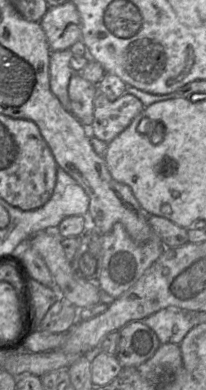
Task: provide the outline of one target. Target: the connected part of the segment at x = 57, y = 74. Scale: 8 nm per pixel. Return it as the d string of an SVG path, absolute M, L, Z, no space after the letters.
M71 49L52 51L50 54L50 88L62 106L71 112L68 86L74 71L70 66Z

